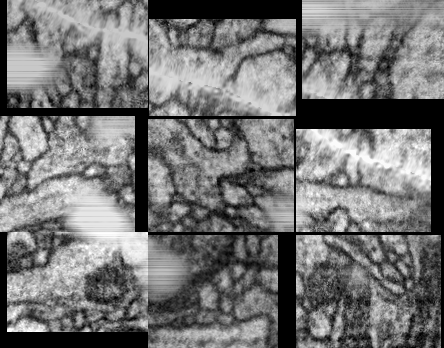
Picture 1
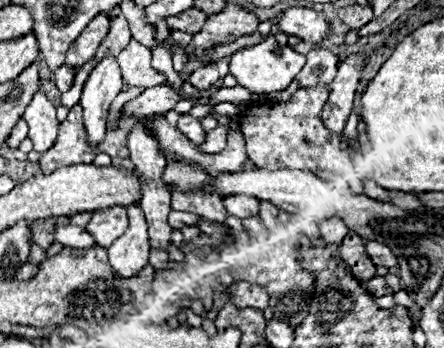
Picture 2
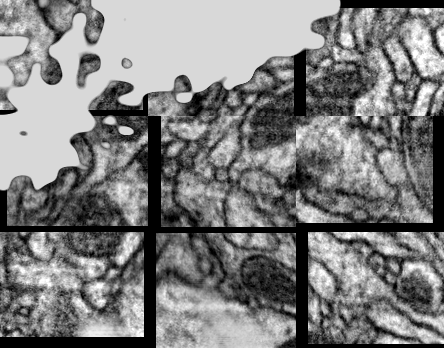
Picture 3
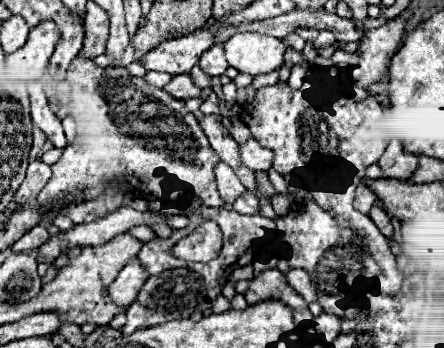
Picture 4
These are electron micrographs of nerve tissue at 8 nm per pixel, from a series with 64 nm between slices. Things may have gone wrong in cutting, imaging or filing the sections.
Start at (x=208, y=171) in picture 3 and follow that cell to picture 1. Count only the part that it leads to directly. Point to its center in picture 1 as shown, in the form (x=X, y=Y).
(x=252, y=214)

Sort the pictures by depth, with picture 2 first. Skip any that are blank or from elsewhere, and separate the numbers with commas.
2, 1, 4, 3

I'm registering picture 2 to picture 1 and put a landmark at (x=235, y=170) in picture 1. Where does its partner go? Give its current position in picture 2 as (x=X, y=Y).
(x=233, y=173)

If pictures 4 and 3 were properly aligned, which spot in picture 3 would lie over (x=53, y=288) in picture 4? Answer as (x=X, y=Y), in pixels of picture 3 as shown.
(x=383, y=286)

